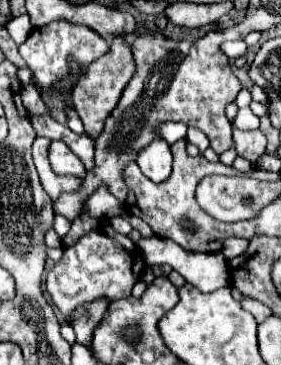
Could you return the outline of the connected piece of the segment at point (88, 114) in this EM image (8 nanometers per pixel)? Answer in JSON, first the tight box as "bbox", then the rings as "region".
{"bbox":[71,38,135,138],"region":[[[113,38],[111,48],[107,54],[103,54],[103,58],[91,62],[91,66],[87,66],[85,76],[79,80],[79,84],[73,88],[71,100],[73,106],[77,110],[77,114],[83,120],[85,132],[91,138],[99,138],[99,134],[103,132],[103,122],[107,118],[107,114],[111,114],[111,110],[117,106],[117,100],[121,98],[123,88],[127,86],[127,82],[131,80],[131,76],[135,74],[135,64],[131,60],[131,48],[125,42],[125,38]]]}

